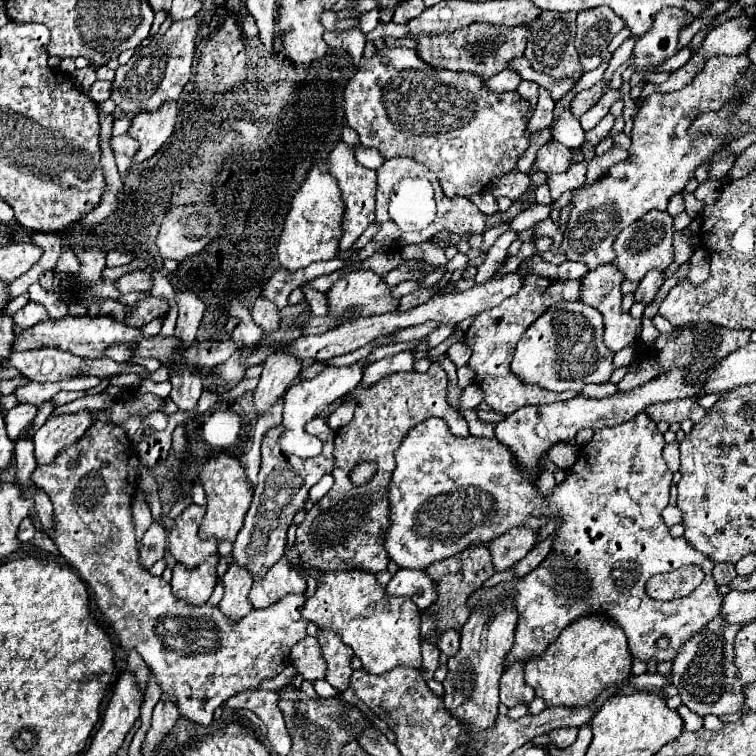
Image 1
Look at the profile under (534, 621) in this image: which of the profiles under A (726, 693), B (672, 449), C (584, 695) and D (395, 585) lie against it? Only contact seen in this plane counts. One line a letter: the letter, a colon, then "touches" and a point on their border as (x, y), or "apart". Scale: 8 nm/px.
A: touches (693, 634)
B: touches (665, 460)
C: touches (589, 614)
D: touches (412, 568)

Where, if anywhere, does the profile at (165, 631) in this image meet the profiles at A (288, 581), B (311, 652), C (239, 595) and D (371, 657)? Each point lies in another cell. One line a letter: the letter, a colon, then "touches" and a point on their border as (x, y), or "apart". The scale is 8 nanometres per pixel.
A: touches (278, 600)
B: touches (293, 646)
C: touches (233, 618)
D: touches (301, 612)

